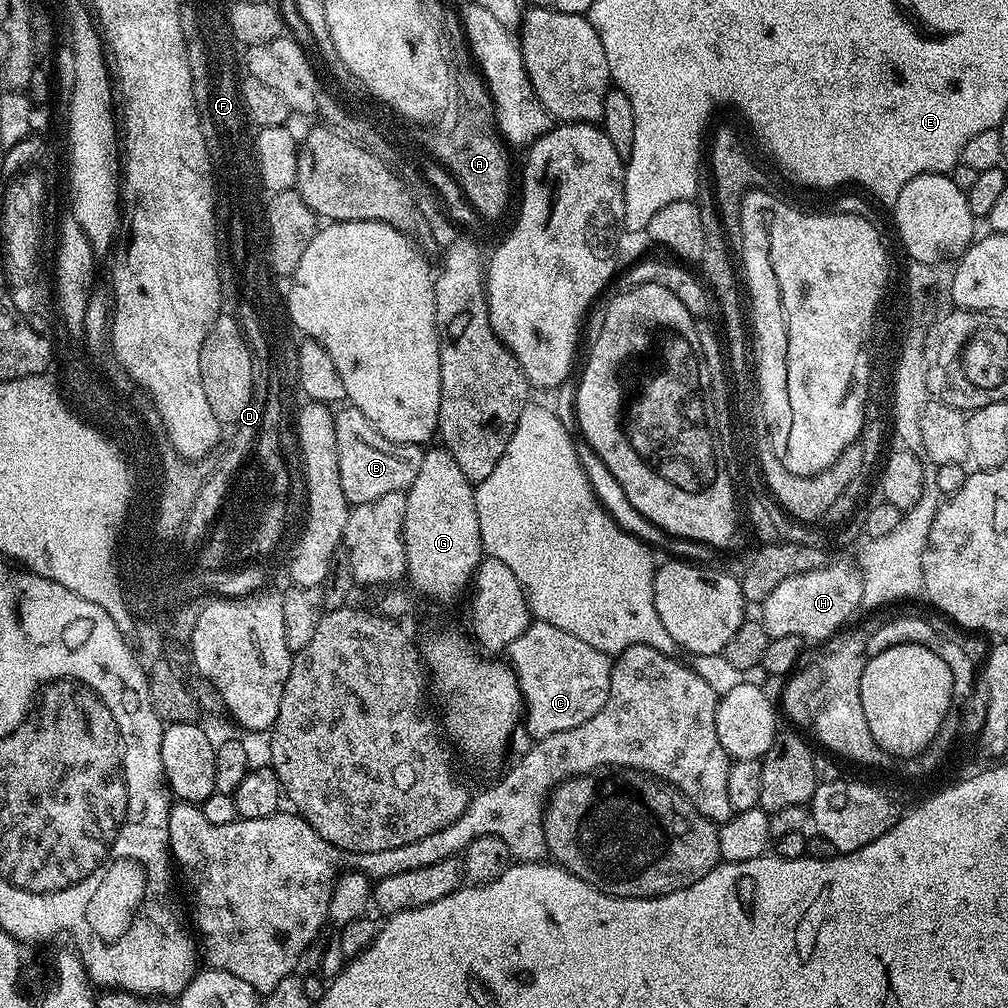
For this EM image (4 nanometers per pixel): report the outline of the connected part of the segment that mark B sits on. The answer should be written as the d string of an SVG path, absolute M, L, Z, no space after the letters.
M344 406L339 411L334 415L338 478L342 482L342 494L346 494L349 505L374 502L374 498L382 498L382 494L407 493L414 478L418 478L425 449L410 442L390 442L390 438L378 434L370 421L364 419L362 410Z

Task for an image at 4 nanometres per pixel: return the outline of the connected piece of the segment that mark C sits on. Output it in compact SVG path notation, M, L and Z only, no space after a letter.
M533 619L528 628L510 642L506 660L520 687L526 724L528 720L528 732L533 741L582 726L582 722L602 710L610 694L612 660L609 656L582 642L582 638L574 638L574 634L566 634L566 630L550 626L550 622Z

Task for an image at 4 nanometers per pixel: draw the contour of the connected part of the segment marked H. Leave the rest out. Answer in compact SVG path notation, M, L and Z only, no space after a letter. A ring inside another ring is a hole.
M840 562L832 568L826 570L826 574L822 572L814 572L814 574L806 574L800 578L792 578L788 582L784 582L772 598L765 600L768 606L765 610L758 612L758 622L769 639L774 637L798 637L805 641L818 640L824 642L834 636L852 617L850 608L854 606L856 598L860 592L860 584L858 584L858 576L856 572L850 568L850 564Z

